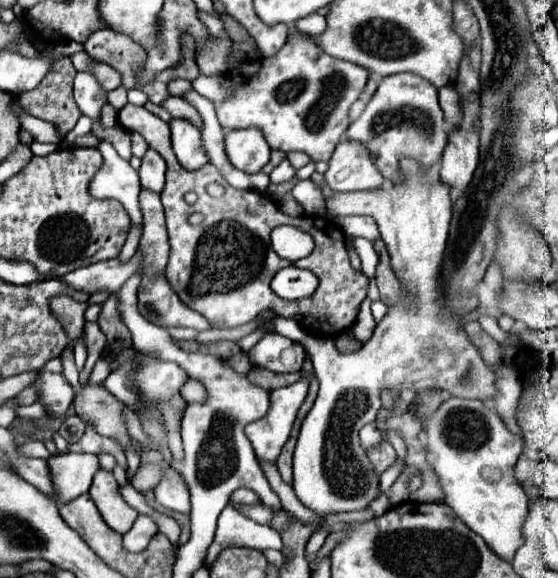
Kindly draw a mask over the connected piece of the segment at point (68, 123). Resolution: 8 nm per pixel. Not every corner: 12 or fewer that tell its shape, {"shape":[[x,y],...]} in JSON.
{"shape":[[59,58],[35,90],[17,96],[63,138],[81,116],[75,68]]}

